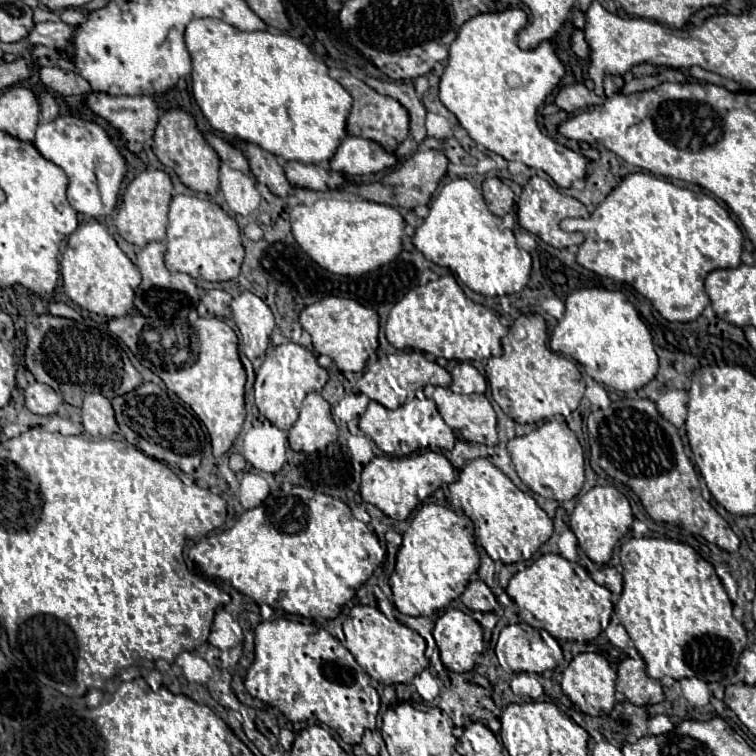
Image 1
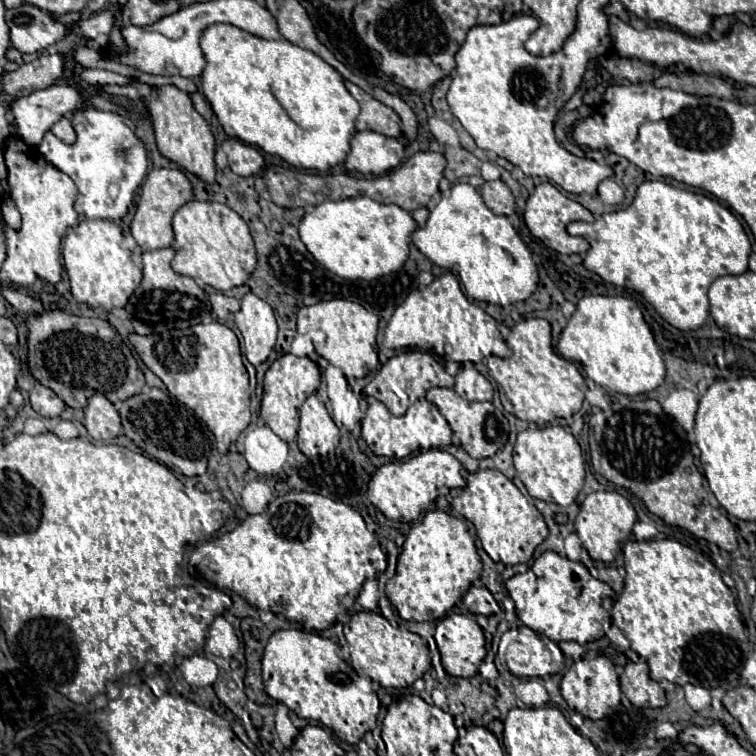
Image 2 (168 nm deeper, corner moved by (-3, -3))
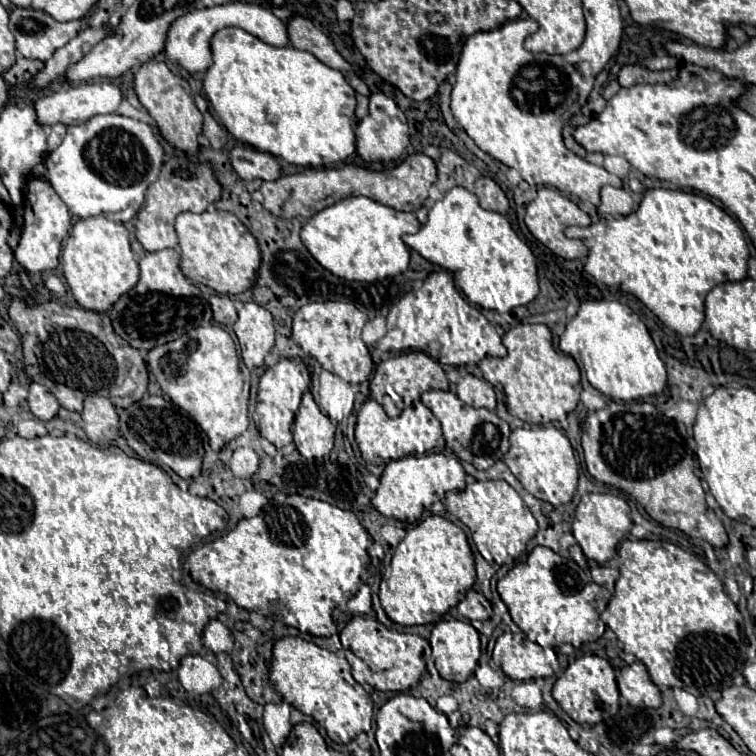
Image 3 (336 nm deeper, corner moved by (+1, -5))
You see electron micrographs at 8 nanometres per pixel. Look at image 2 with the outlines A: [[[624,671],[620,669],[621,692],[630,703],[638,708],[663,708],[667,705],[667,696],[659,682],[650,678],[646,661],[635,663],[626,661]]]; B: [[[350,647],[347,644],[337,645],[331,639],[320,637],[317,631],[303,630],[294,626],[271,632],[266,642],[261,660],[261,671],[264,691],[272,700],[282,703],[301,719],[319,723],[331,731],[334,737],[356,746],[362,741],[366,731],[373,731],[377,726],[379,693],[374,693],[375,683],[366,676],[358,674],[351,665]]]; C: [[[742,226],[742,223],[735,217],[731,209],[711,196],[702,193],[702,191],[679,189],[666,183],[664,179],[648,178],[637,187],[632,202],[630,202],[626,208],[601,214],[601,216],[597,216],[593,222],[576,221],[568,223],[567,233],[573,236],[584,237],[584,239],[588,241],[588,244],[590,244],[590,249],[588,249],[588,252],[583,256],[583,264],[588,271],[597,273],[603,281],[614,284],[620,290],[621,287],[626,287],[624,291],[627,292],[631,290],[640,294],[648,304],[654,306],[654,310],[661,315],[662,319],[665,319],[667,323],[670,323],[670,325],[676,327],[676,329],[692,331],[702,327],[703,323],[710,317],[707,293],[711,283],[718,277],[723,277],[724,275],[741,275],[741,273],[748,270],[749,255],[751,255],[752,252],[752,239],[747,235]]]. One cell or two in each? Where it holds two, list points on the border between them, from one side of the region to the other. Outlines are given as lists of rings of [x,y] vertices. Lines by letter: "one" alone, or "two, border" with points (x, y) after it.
A: one
B: one
C: one

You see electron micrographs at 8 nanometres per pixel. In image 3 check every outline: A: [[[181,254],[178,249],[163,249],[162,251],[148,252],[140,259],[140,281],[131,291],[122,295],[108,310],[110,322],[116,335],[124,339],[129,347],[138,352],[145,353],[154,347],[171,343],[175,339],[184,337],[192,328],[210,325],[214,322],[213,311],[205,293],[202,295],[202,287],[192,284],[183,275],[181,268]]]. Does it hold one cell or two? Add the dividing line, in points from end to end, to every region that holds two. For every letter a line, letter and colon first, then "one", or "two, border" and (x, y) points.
A: one

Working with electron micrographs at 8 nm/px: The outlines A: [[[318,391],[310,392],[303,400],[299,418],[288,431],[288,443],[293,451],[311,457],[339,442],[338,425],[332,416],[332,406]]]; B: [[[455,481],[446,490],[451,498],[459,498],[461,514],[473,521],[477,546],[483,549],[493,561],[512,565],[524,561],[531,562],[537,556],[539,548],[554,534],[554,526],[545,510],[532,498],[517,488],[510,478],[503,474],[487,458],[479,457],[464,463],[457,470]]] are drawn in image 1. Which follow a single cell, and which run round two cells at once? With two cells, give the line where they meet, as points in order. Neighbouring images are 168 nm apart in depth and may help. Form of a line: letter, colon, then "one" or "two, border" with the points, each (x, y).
A: one
B: one

